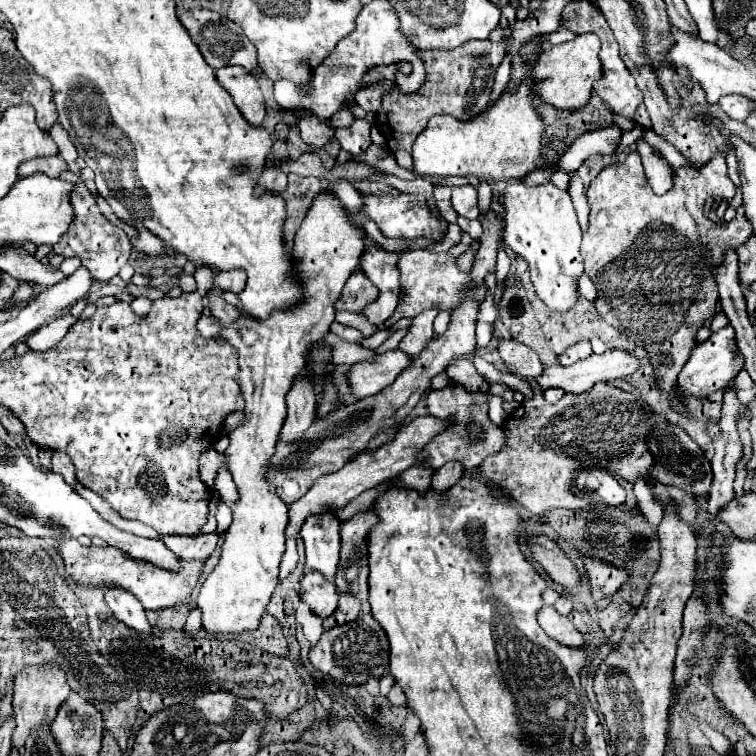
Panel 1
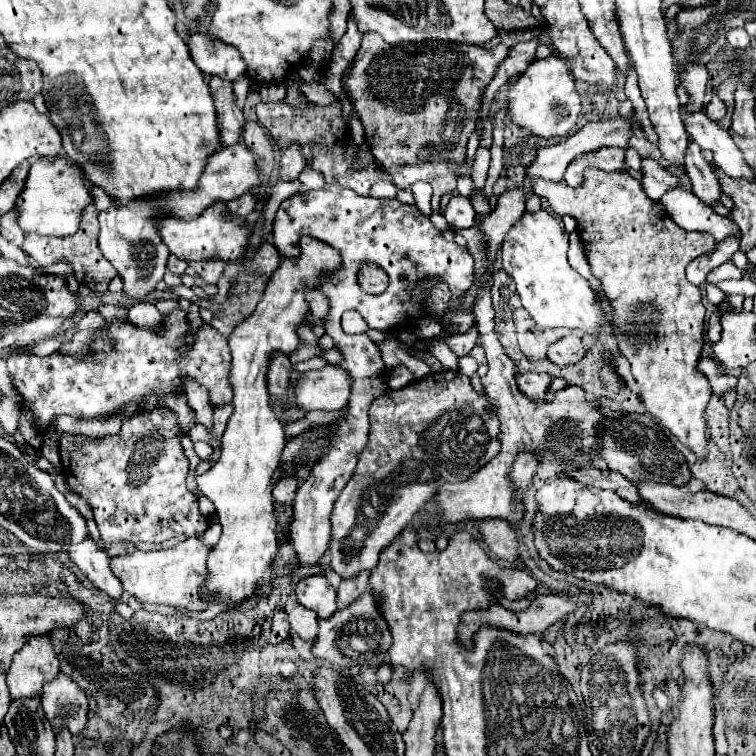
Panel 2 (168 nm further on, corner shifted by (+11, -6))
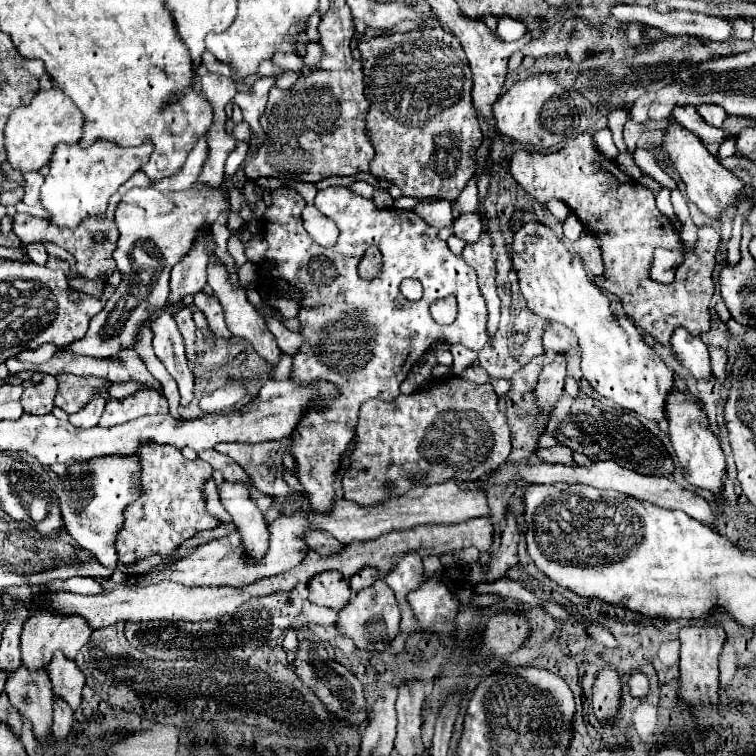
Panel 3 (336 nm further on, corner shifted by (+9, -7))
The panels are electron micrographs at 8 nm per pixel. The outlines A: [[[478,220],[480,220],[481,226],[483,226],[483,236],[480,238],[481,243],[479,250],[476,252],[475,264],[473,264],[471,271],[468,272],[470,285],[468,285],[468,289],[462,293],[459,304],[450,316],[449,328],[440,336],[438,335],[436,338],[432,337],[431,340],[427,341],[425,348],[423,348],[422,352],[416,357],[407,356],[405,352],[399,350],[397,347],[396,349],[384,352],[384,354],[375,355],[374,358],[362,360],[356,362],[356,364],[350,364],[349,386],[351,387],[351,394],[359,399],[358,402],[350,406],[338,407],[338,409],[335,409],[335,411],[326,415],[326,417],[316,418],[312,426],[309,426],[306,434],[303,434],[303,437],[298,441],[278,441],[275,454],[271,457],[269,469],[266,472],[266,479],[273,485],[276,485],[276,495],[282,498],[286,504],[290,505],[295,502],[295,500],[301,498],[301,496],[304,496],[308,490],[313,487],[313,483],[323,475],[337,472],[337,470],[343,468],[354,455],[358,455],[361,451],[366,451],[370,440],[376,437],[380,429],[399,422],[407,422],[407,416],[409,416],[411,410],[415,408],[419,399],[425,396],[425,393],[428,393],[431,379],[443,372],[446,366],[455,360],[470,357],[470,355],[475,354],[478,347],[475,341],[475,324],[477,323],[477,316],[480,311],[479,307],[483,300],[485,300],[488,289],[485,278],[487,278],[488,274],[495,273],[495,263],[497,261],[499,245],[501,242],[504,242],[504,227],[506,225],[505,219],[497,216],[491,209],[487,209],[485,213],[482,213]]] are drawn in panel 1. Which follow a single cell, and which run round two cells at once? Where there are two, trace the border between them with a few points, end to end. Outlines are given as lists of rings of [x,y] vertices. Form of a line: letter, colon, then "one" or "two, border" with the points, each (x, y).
A: two, border (412, 357), (405, 368), (387, 387), (359, 400)

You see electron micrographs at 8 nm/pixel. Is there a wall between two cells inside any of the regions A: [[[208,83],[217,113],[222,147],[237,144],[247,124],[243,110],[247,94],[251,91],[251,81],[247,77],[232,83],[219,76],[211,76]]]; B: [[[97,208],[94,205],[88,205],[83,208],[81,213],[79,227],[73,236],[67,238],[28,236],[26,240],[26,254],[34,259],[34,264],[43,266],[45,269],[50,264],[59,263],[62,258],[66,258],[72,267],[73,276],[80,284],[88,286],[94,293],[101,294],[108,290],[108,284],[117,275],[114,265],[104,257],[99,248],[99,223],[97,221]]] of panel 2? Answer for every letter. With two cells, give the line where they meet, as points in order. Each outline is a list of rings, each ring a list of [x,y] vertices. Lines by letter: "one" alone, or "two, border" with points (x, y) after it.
A: two, border (233, 83), (231, 89), (235, 103), (242, 110)
B: one

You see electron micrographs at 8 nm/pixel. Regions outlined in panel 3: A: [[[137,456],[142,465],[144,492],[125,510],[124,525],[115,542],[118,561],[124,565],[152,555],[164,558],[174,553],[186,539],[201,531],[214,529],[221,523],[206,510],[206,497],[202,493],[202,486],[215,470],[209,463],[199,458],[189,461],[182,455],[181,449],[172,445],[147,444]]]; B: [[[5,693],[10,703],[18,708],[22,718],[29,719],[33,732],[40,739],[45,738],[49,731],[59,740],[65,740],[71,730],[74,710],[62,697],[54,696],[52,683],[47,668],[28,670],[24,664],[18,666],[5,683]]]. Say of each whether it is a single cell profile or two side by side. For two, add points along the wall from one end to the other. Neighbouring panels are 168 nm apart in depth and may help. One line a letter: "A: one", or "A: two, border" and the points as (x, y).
A: one
B: two, border (54, 696), (52, 700), (52, 719), (50, 721), (51, 730)

